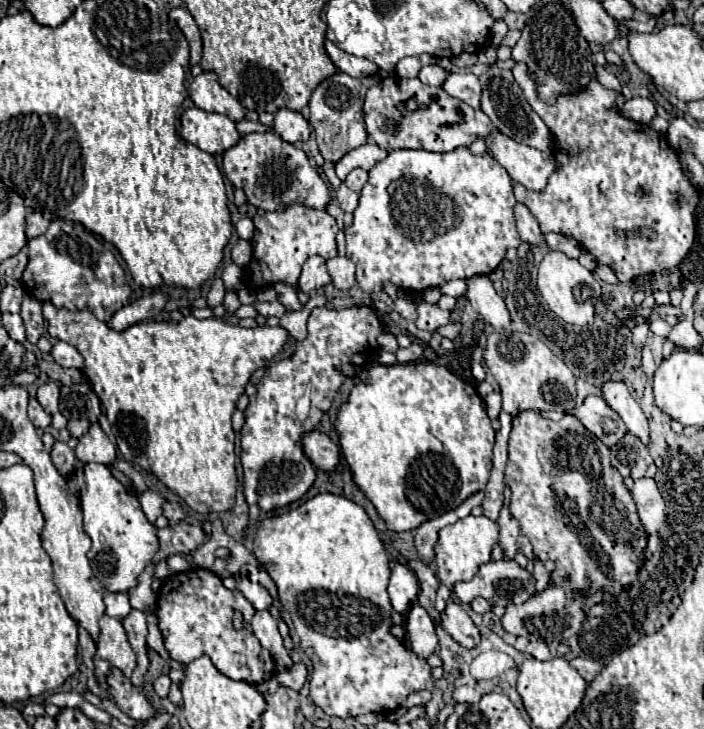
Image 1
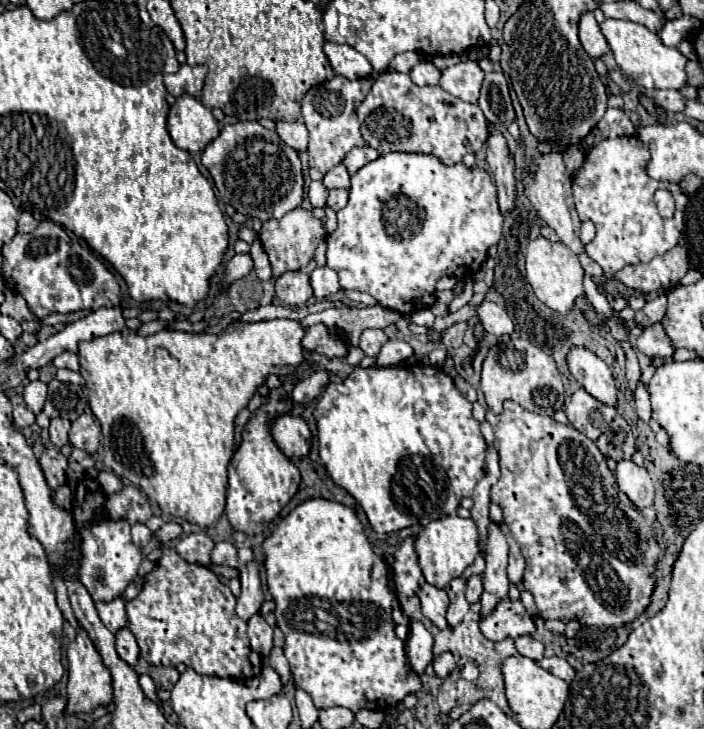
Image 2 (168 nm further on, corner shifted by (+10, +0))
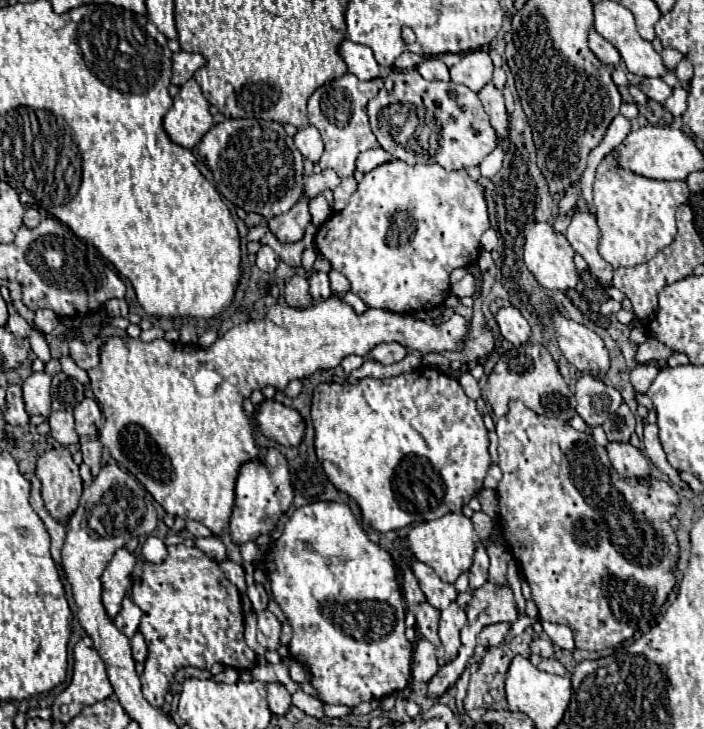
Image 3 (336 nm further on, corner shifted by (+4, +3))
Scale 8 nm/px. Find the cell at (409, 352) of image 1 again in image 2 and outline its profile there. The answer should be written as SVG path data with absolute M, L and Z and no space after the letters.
M391 339L383 345L383 349L379 351L377 355L377 365L379 367L395 367L399 365L401 361L409 359L413 355L413 349L407 341L401 341L401 339Z

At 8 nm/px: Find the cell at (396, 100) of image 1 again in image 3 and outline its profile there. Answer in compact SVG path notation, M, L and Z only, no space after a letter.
M415 68L405 72L391 70L379 94L369 100L367 114L371 130L381 148L407 164L439 164L445 170L467 170L471 166L479 166L483 158L497 146L497 134L487 118L487 112L483 110L483 104L479 102L479 96L473 90L455 82L429 82Z

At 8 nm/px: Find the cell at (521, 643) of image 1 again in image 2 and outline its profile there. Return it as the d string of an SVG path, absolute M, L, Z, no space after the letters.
M525 635L525 637L517 637L515 639L515 647L521 655L533 659L533 661L541 661L543 659L543 643Z

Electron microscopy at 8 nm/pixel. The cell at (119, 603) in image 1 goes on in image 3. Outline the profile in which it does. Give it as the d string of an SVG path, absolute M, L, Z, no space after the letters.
M125 598L121 612L113 618L113 624L115 624L127 638L131 638L131 636L137 632L137 628L139 628L139 618L141 618L141 610L139 610L129 598Z

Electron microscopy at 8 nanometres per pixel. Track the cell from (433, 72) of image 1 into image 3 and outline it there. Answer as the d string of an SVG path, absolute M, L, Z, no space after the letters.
M427 58L423 60L419 66L417 66L419 74L425 78L425 80L449 80L449 70L447 66L439 60L439 58Z

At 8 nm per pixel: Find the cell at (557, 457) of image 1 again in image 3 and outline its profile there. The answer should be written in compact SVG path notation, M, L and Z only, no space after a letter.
M511 402L509 404L509 412L505 416L501 416L497 422L497 436L499 436L499 468L503 472L503 478L497 486L497 496L499 496L499 526L501 526L501 536L505 540L507 550L511 552L511 556L519 562L521 572L531 588L531 596L533 602L539 610L539 618L543 622L553 622L553 624L565 624L573 630L575 634L575 646L579 650L605 650L611 648L615 644L625 642L627 638L631 638L637 630L645 632L655 624L655 618L661 610L661 606L665 604L669 592L675 586L675 576L673 576L673 568L677 566L679 560L679 544L677 544L677 534L671 528L669 520L671 516L677 512L679 506L679 496L677 492L663 480L657 480L653 476L647 478L619 478L617 470L611 466L609 458L607 458L607 450L603 446L599 446L591 434L587 432L577 432L573 430L569 424L565 424L559 418L547 418L541 414L535 414L531 408L527 408L523 402Z

